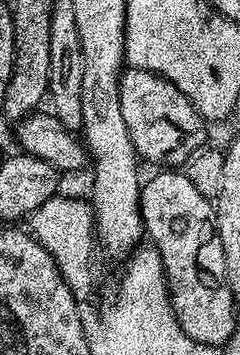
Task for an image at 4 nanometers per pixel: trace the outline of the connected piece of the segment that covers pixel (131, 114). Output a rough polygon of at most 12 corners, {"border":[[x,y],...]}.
{"border":[[146,69],[118,80],[120,115],[143,162],[182,167],[207,122]]}

